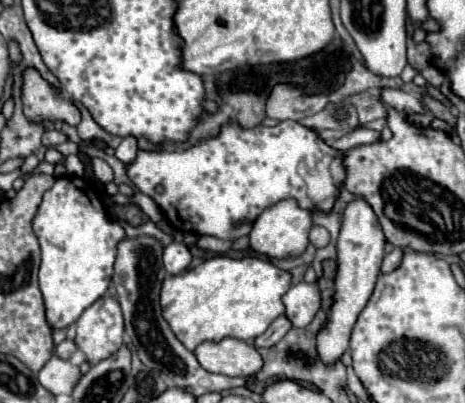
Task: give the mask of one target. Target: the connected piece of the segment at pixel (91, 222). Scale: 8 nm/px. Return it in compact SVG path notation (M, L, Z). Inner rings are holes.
M62 176L53 188L43 194L43 202L33 218L33 232L41 244L39 288L45 302L45 318L53 330L63 330L109 288L113 262L119 240L125 238L123 228L109 220L97 196L89 194L83 178Z

